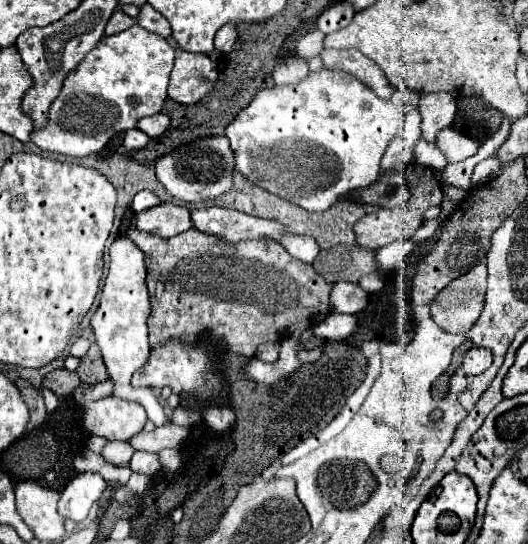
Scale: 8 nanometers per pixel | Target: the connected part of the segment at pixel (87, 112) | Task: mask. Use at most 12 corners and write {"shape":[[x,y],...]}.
{"shape":[[137,23],[65,79],[45,151],[85,157],[161,113],[175,49]]}

